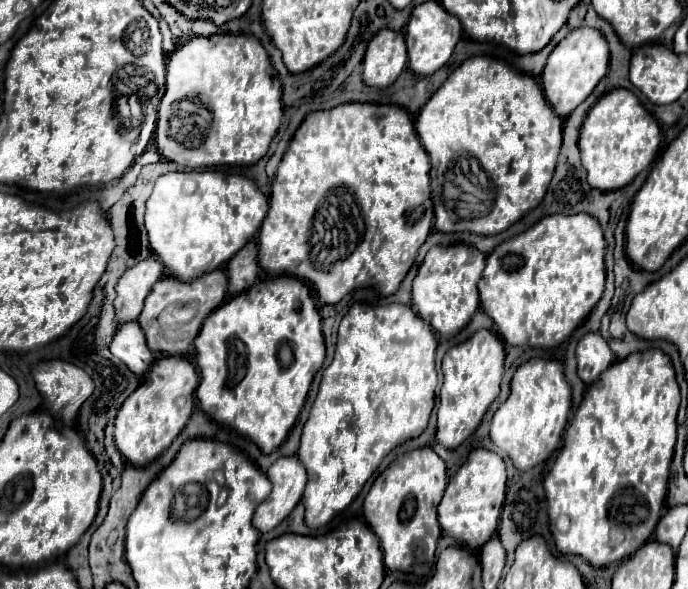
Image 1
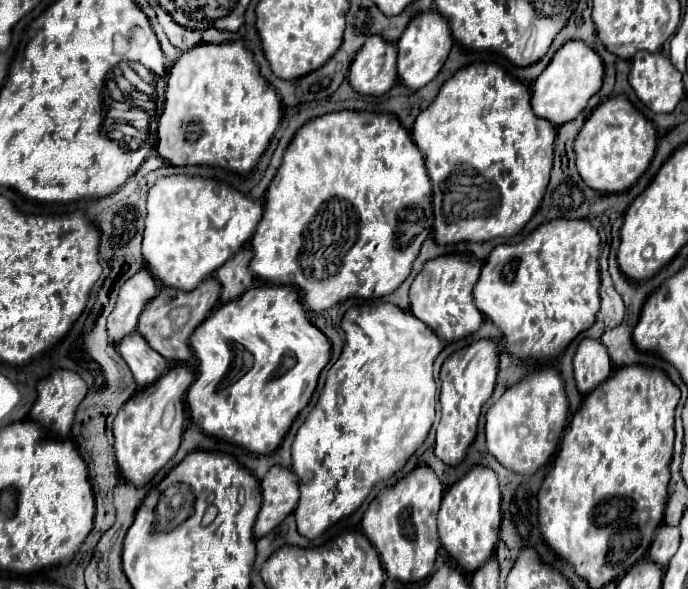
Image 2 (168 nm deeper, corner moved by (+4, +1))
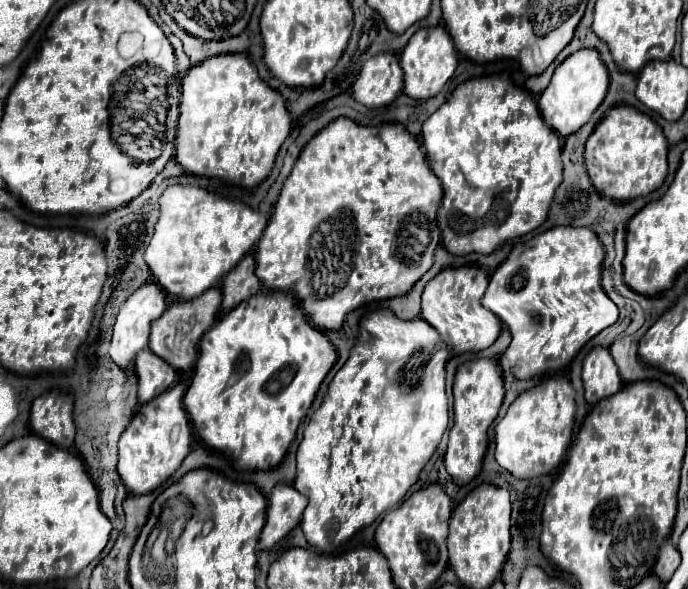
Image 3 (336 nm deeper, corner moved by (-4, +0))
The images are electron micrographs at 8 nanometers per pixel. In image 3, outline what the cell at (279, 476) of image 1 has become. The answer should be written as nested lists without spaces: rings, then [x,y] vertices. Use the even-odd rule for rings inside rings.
[[[276,484],[270,494],[266,524],[260,534],[260,548],[270,550],[282,540],[300,522],[306,506],[306,496],[294,490],[292,484]]]

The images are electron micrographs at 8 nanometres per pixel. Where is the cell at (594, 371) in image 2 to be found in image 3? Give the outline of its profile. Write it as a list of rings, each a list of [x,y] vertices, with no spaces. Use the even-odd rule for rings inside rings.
[[[596,346],[584,358],[582,382],[588,404],[596,404],[602,398],[608,398],[610,394],[616,394],[622,388],[622,378],[608,348]]]

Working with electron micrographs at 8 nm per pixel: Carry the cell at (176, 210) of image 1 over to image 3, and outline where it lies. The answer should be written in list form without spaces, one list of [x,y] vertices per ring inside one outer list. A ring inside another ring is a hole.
[[[174,184],[168,186],[160,198],[160,218],[144,260],[154,280],[168,294],[190,300],[220,284],[220,278],[260,240],[266,222],[266,216],[242,202],[224,200],[198,186]]]

